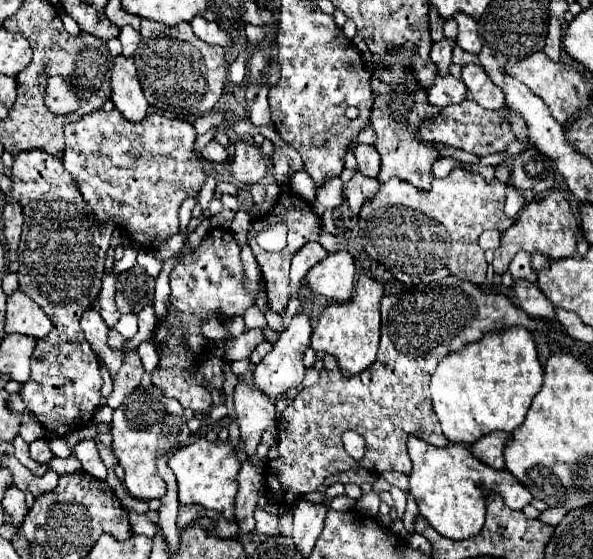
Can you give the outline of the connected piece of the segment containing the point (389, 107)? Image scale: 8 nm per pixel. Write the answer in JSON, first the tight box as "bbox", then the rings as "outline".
{"bbox":[369,41,441,191],"outline":[[[409,41],[403,47],[395,47],[393,51],[385,53],[381,59],[373,61],[371,87],[375,93],[375,101],[371,107],[369,123],[375,129],[375,137],[377,137],[375,147],[381,155],[381,171],[377,179],[383,183],[389,177],[399,177],[423,191],[429,191],[433,181],[431,167],[437,159],[441,159],[441,153],[437,151],[435,143],[419,141],[417,133],[421,125],[427,119],[435,119],[441,113],[441,109],[427,103],[427,89],[419,85],[415,73],[411,71],[415,53],[417,53],[417,45]]]}

